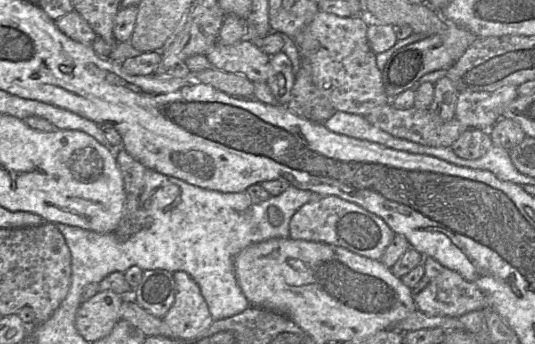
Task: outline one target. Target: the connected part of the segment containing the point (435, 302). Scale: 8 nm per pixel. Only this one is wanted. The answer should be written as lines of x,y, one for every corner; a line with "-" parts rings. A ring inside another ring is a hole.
425,258
422,265
425,268
424,277
412,290
417,311
425,314
427,317
458,319
465,314
489,308
484,294
457,273
443,267
432,258

